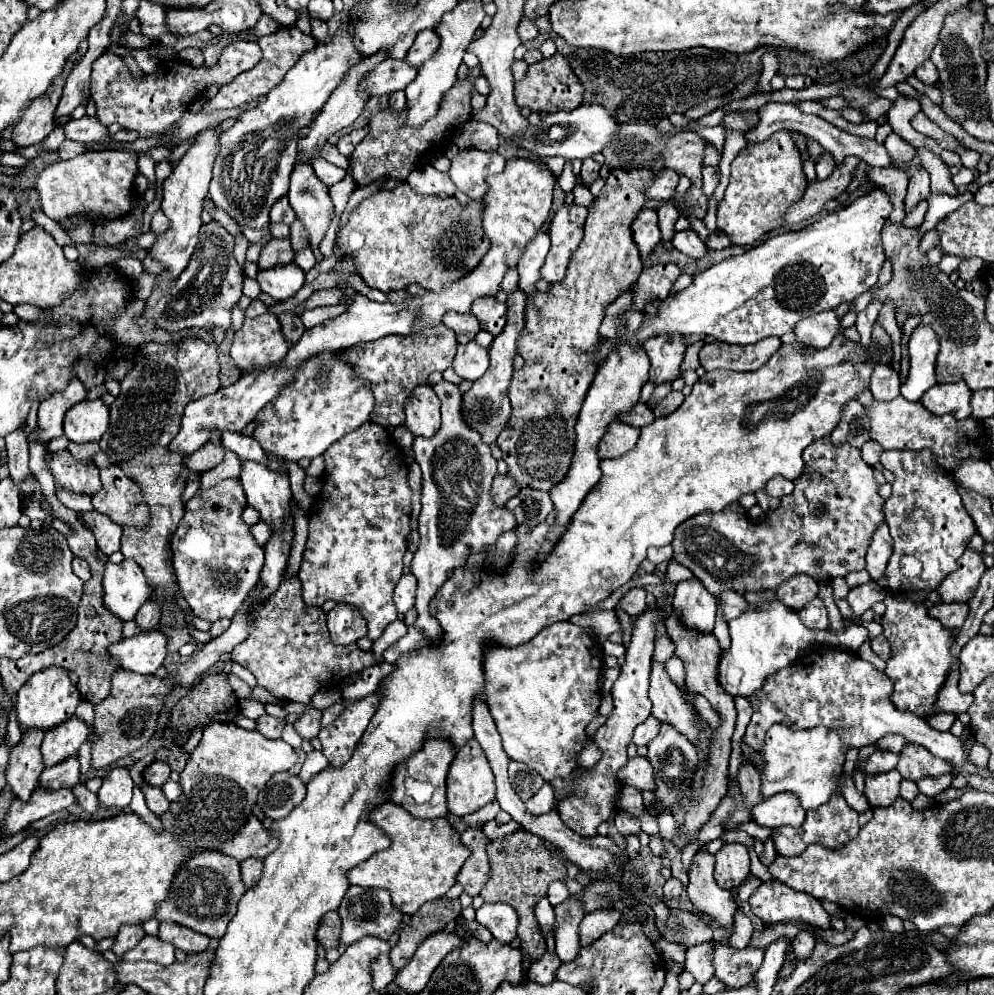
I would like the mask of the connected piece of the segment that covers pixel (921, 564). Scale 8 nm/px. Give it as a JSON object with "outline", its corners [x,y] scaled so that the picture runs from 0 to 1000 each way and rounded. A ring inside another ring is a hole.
{"outline":[[[893,452],[887,456],[885,466],[895,472],[901,482],[897,486],[897,498],[889,507],[891,527],[895,531],[895,539],[899,541],[899,557],[893,565],[889,583],[883,587],[891,595],[942,593],[958,571],[962,571],[964,559],[970,557],[976,541],[982,537],[982,529],[970,513],[960,484],[952,480],[946,468],[942,468],[936,452]]]}

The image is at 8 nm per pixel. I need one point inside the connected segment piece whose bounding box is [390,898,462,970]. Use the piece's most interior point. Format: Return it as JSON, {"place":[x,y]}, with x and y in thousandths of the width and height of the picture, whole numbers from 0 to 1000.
{"place":[436,921]}

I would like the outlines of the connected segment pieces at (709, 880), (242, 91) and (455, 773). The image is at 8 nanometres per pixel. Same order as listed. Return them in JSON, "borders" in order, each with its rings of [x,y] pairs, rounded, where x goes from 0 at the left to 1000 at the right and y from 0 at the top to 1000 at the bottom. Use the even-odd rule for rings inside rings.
{"borders":[[[[702,856],[692,872],[694,890],[690,892],[696,909],[712,919],[720,929],[736,935],[742,911],[736,898],[724,892],[718,884],[718,860],[712,856]]],[[[292,26],[292,28],[280,28],[276,34],[262,38],[260,40],[260,46],[266,52],[264,62],[260,62],[254,70],[237,76],[231,84],[223,86],[219,90],[219,94],[215,98],[211,98],[203,107],[203,113],[215,113],[215,111],[221,111],[221,109],[239,109],[243,105],[249,105],[254,101],[260,101],[262,96],[268,96],[276,86],[280,86],[286,80],[286,74],[300,62],[300,58],[306,52],[310,52],[310,50],[314,50],[318,46],[318,40],[314,36],[302,32],[298,26]]],[[[477,742],[471,744],[463,756],[459,756],[449,788],[451,788],[451,814],[459,820],[475,818],[475,816],[483,814],[485,810],[489,810],[491,806],[497,804],[497,800],[499,800],[497,778],[493,774],[493,768],[489,764],[487,754],[483,752],[483,748]]]]}

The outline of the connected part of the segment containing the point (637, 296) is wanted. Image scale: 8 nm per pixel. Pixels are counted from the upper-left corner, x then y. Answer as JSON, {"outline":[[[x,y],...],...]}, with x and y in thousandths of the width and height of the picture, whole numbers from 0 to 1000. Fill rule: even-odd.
{"outline":[[[678,263],[648,269],[642,283],[638,285],[638,291],[636,291],[638,308],[642,312],[648,312],[648,308],[658,299],[664,299],[664,302],[672,299],[674,289],[684,275],[686,275],[686,269]]]}

